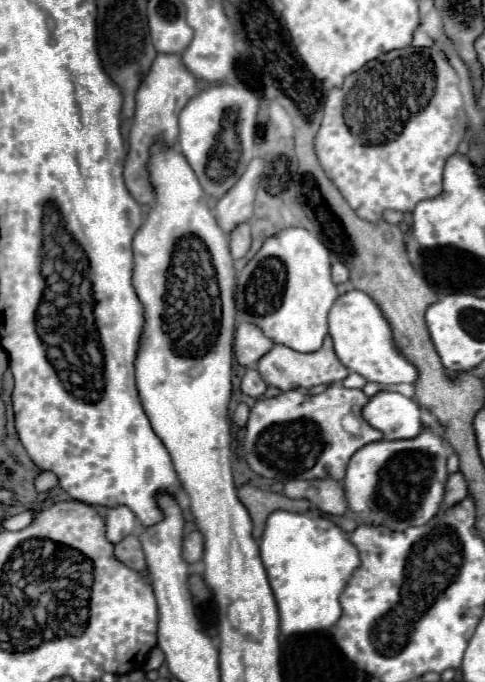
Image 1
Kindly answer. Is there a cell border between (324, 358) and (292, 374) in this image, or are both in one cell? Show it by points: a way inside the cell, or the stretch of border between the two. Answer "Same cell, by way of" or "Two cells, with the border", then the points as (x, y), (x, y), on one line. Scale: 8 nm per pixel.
Same cell, by way of (304, 363)

